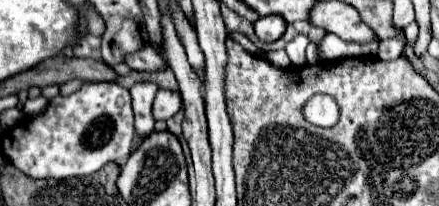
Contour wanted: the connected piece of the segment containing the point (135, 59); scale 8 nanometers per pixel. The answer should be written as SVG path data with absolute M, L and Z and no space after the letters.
M145 45L139 53L131 53L129 57L125 57L123 63L129 65L131 69L137 69L137 71L157 71L157 69L165 67L165 61L149 45Z

